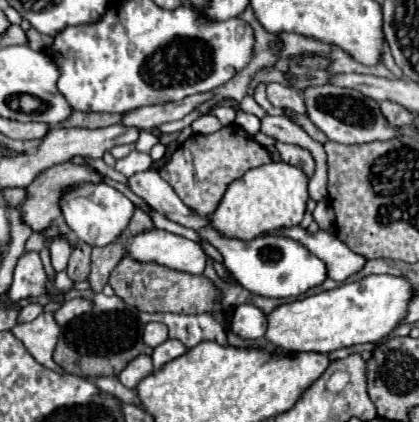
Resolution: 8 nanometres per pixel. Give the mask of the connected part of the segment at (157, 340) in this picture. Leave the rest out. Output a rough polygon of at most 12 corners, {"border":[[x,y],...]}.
{"border":[[164,323],[144,327],[144,343],[158,347],[168,339]]}

